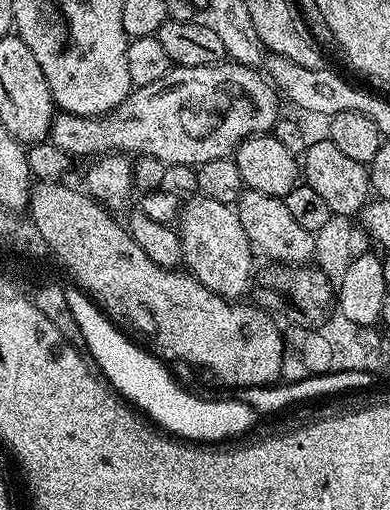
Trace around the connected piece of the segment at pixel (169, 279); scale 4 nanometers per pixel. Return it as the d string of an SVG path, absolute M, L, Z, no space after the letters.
M41 180L33 184L27 212L41 231L51 256L56 256L64 264L65 271L73 277L71 280L100 306L109 320L124 327L129 325L146 345L154 339L156 343L160 341L160 345L172 351L172 359L176 351L177 362L189 361L192 365L201 365L209 369L222 384L233 385L233 390L270 385L281 380L281 369L286 362L284 337L263 308L255 304L244 305L239 300L228 300L208 290L188 271L164 269L154 263L154 259L150 259L150 255L146 255L146 251L134 243L127 228L121 222L119 225L112 218L115 216L95 197L64 184L59 180Z

